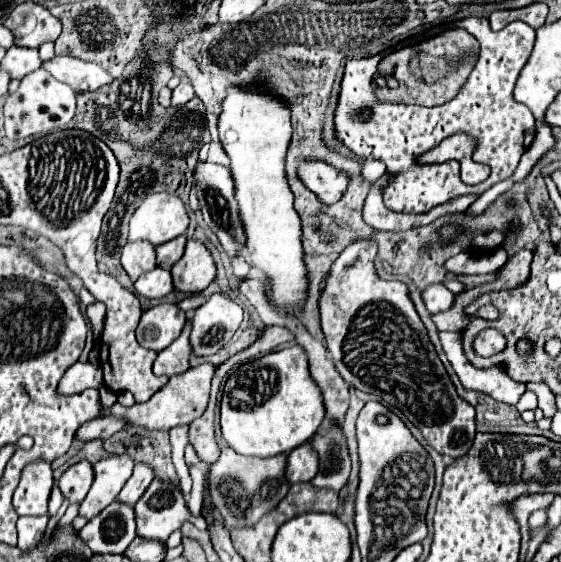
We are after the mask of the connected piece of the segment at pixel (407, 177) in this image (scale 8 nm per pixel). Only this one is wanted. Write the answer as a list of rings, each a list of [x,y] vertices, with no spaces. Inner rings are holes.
[[[487,18],[459,20],[457,26],[477,38],[477,42],[481,44],[481,52],[467,84],[451,102],[445,102],[441,106],[425,108],[411,104],[379,102],[373,90],[373,82],[377,78],[383,54],[361,60],[347,60],[343,82],[349,82],[351,90],[347,100],[345,96],[341,98],[341,106],[335,114],[335,130],[339,140],[359,160],[381,160],[387,164],[387,172],[395,172],[383,192],[385,206],[395,212],[421,214],[451,198],[465,194],[481,194],[489,190],[495,182],[501,182],[503,178],[509,178],[515,172],[521,154],[533,142],[535,118],[531,116],[525,104],[517,104],[513,100],[513,88],[523,64],[533,52],[535,30],[525,22],[511,22],[501,32],[493,32]],[[363,112],[371,112],[369,120],[363,118]],[[459,130],[467,132],[469,136],[475,136],[479,142],[473,160],[491,166],[489,178],[481,184],[465,184],[459,178],[459,162],[455,160],[433,166],[419,166],[415,162],[417,156],[431,150],[445,136],[455,134]]]

